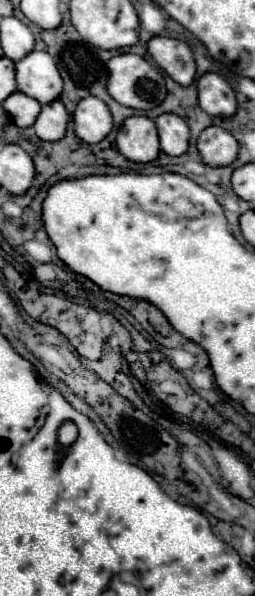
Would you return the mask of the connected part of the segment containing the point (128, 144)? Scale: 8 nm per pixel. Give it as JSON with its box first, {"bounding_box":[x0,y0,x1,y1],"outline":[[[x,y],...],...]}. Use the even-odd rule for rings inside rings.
{"bounding_box":[117,115,159,163],"outline":[[[133,115],[123,121],[117,131],[117,149],[131,161],[147,163],[159,155],[159,139],[155,123],[145,115]]]}

